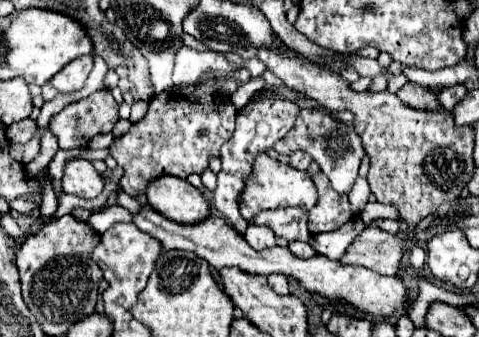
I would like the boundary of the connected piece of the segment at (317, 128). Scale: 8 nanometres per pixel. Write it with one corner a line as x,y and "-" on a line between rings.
319,109
299,111
291,133
287,133
287,137
283,137
283,141
275,143
273,149
281,155
291,155
295,151
309,153
313,157
313,161
319,163
321,171
329,177
329,181
337,193
349,193
351,191
351,187
357,179
357,169
359,169
361,159
365,155
361,139
353,131
353,127
339,123
339,121
333,121
329,113
323,113

